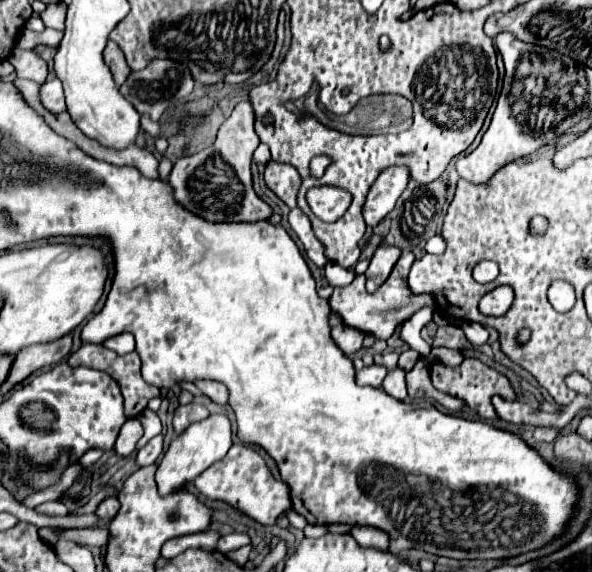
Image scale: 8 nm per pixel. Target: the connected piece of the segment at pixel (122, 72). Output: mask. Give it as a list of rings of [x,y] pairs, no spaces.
[[[108,41],[108,45],[106,45],[106,61],[104,63],[108,63],[108,67],[110,67],[112,75],[114,75],[116,85],[122,85],[126,81],[130,69],[126,65],[124,53],[120,51],[120,47],[114,41]]]

